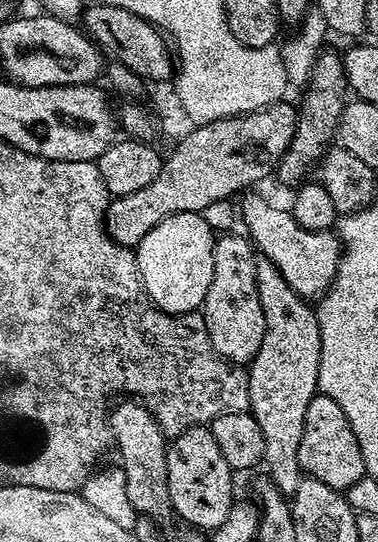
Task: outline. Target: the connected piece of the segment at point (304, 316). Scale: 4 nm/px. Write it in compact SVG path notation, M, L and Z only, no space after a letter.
M258 257L255 278L259 286L259 303L263 306L263 318L265 319L265 333L263 334L263 346L259 346L259 350L255 354L255 358L248 365L249 374L249 411L252 412L255 422L259 422L259 430L263 430L263 468L266 468L268 479L275 482L275 486L287 498L292 498L295 490L299 490L303 479L303 473L299 466L299 441L303 438L303 418L307 418L307 406L311 406L311 398L318 395L317 379L319 378L319 358L321 357L321 331L319 330L319 322L317 321L317 313L314 305L306 301L305 297L295 294L295 290L291 290L291 286L287 286L287 278L283 278L283 274L279 274L279 270L265 257Z

